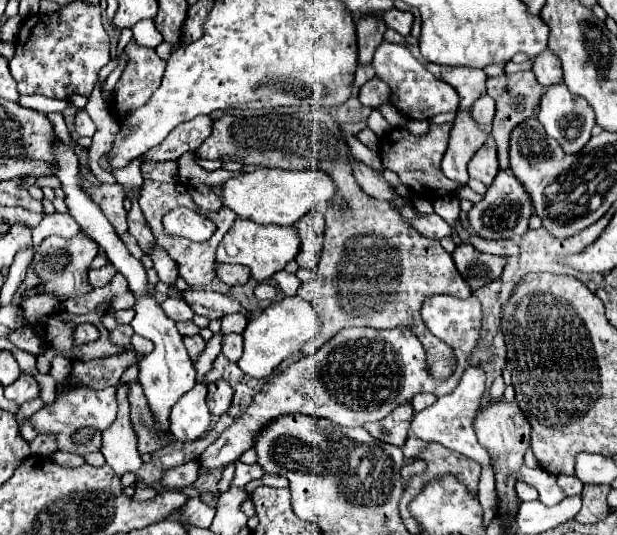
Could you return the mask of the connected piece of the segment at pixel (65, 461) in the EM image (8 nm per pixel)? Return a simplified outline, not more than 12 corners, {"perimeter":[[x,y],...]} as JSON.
{"perimeter":[[59,450],[50,458],[64,468],[80,467],[83,457]]}

